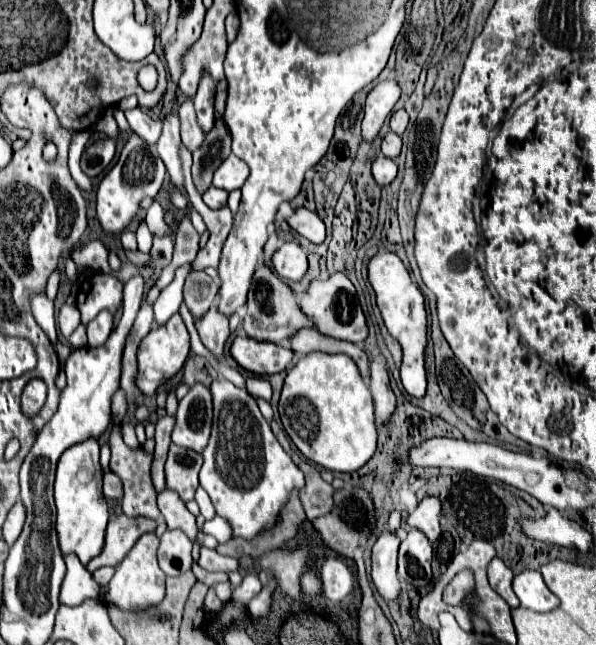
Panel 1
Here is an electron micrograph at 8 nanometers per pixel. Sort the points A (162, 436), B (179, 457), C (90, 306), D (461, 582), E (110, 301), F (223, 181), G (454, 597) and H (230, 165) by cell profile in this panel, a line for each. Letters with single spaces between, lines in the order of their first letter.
A
B
C E
D G
F H

